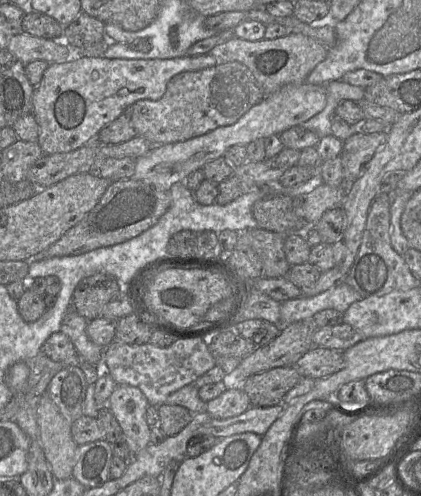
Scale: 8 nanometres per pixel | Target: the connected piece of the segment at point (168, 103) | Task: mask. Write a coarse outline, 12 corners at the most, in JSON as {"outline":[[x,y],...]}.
{"outline":[[239,62],[174,76],[128,109],[153,146],[239,120],[264,98]]}

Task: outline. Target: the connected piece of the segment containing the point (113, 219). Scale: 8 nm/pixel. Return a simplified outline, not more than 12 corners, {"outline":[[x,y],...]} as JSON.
{"outline":[[112,181],[95,207],[31,261],[132,239],[169,209],[169,190]]}

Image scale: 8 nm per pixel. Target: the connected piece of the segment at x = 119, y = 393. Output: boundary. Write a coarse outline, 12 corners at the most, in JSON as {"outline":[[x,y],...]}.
{"outline":[[117,385],[107,405],[131,458],[150,444],[150,404],[137,387]]}

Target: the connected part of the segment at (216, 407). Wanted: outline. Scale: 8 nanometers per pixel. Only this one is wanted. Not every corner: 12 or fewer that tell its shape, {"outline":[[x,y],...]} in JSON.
{"outline":[[232,385],[205,403],[217,419],[244,413],[250,407],[240,385]]}

